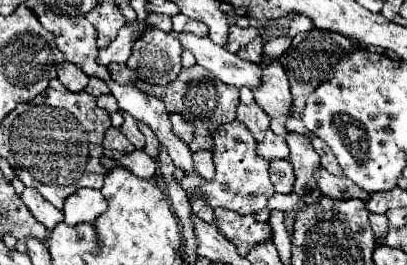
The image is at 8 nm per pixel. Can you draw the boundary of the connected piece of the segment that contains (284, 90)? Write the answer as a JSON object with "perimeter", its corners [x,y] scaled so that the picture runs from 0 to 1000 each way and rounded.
{"perimeter":[[[671,230],[646,253],[646,313],[622,351],[631,396],[666,442],[666,494],[705,525],[710,494],[700,487],[700,464],[720,434],[715,426],[720,366],[715,366],[705,275],[695,268],[686,230]]]}

